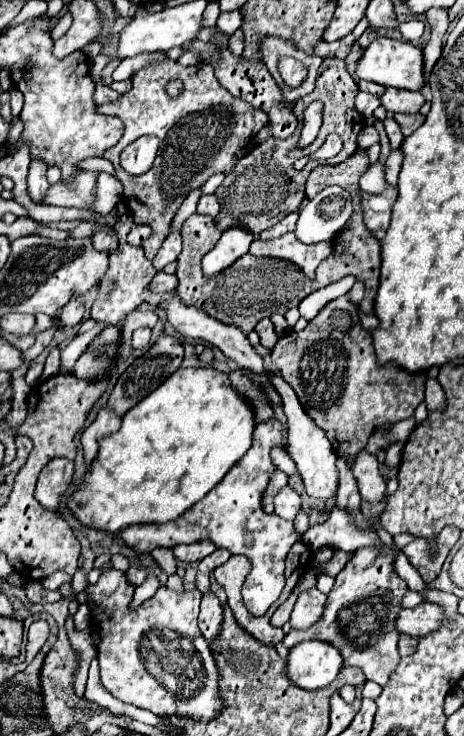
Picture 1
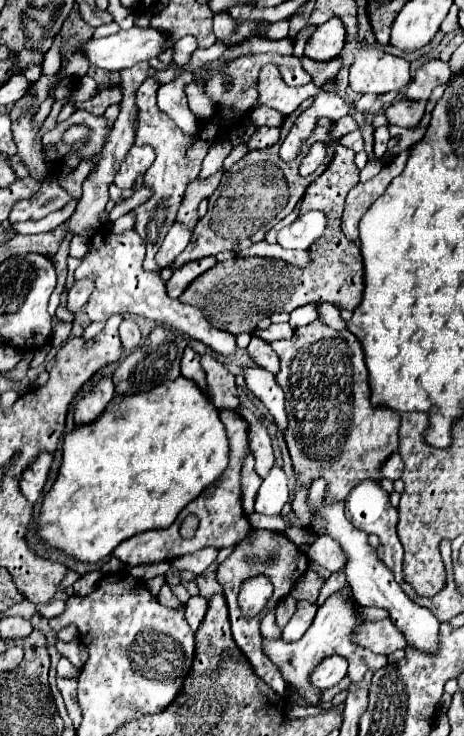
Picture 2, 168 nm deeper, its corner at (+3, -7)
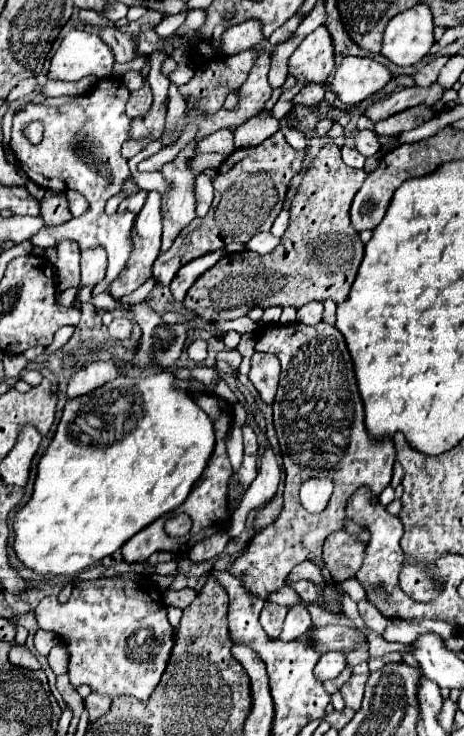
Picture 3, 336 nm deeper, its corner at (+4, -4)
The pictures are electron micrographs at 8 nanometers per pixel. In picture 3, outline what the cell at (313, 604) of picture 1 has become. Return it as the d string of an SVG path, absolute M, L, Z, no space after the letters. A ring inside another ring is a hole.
M295 605L295 607L289 609L289 613L285 617L285 625L283 625L283 631L281 631L279 639L281 641L299 639L309 627L311 627L309 609L305 605Z

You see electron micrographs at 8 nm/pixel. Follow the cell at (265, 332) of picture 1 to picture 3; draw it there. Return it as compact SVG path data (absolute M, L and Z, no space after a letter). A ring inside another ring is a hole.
M253 353L251 357L251 371L249 379L259 391L261 399L271 403L277 391L277 381L279 381L279 369L281 365L277 363L275 355L265 355L265 353Z

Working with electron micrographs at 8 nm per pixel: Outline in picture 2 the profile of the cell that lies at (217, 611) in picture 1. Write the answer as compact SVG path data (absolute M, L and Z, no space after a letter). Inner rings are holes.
M192 596L188 602L186 602L186 622L190 624L192 630L196 630L206 614L206 598L202 596Z

